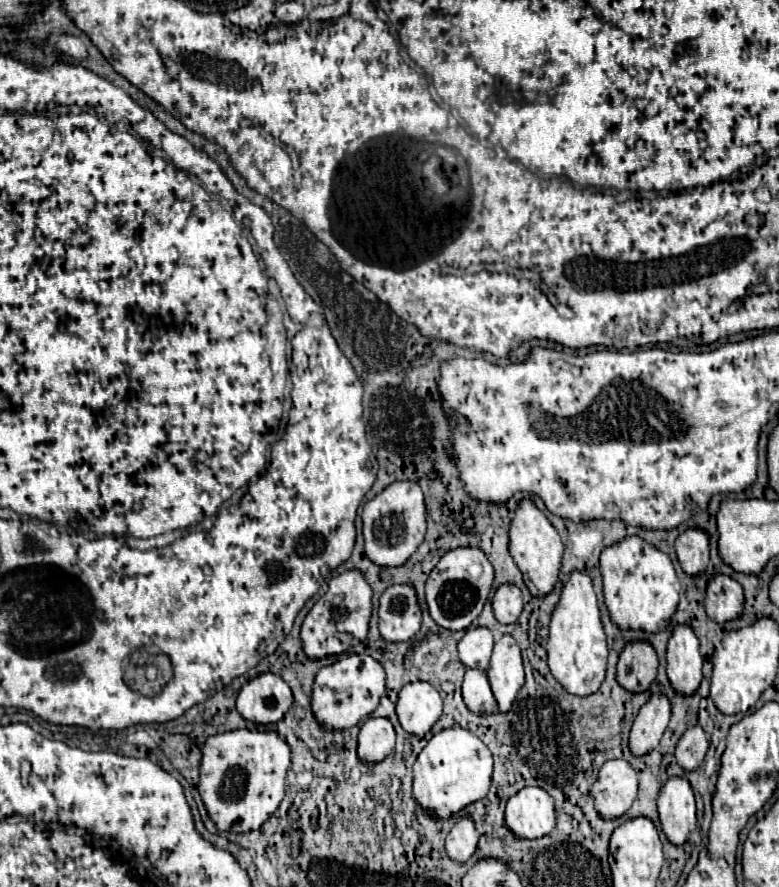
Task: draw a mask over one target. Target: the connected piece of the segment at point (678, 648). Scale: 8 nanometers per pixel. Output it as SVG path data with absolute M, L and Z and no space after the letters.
M678 623L672 631L672 637L668 639L668 679L672 683L672 687L676 687L676 691L680 691L682 695L690 695L698 689L700 681L702 681L702 655L698 651L700 643L698 637L694 633L694 629L690 625Z

